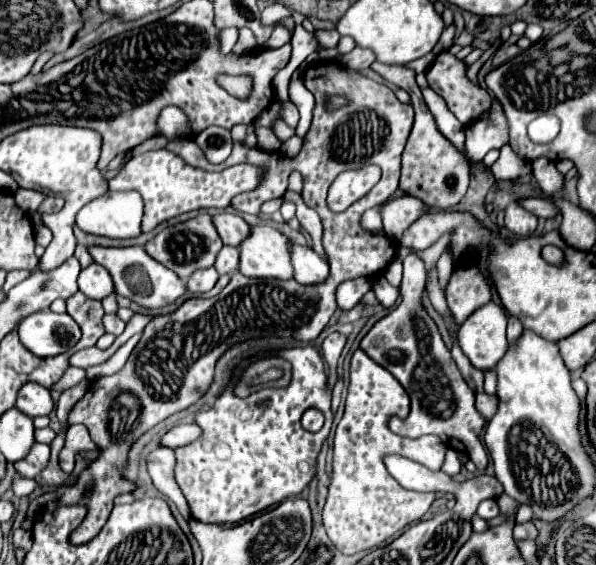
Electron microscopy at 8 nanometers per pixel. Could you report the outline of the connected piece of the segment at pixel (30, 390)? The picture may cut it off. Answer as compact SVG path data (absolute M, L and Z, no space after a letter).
M26 383L18 393L16 407L32 419L48 417L54 411L54 399L46 387L36 385L36 383Z

